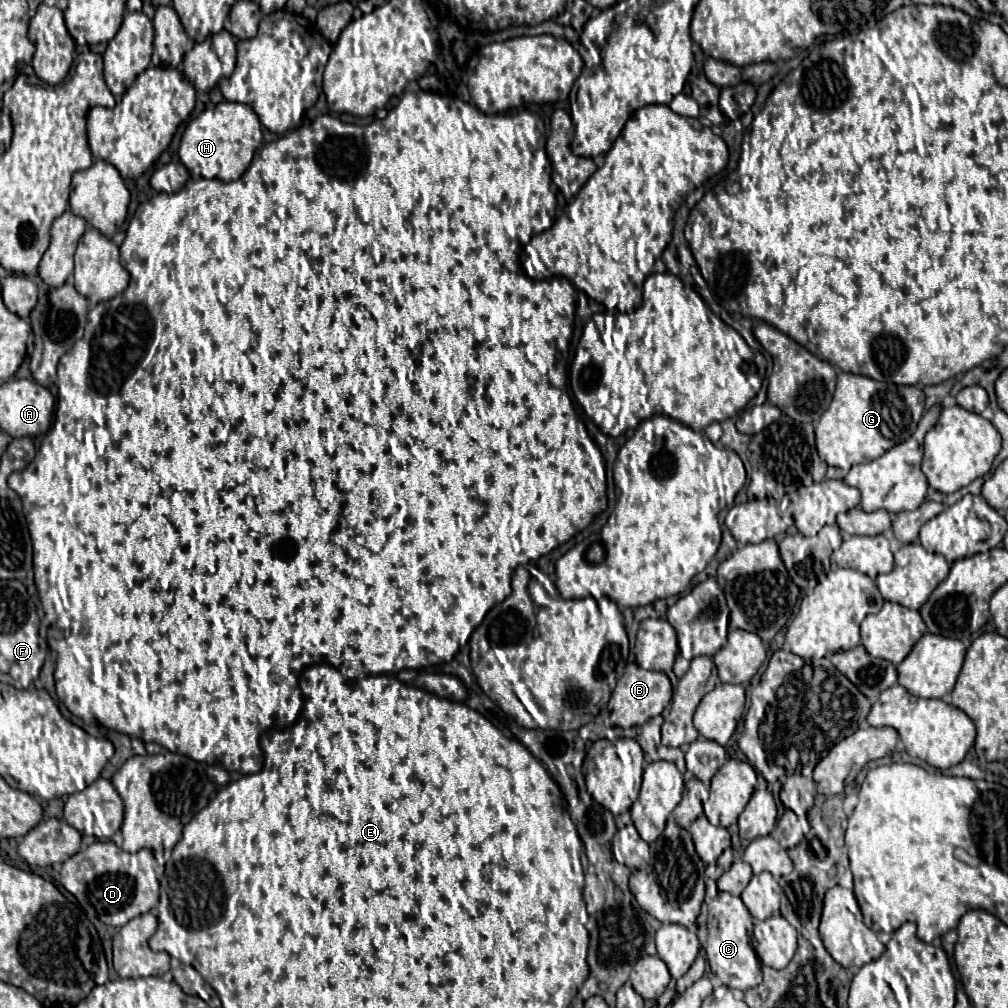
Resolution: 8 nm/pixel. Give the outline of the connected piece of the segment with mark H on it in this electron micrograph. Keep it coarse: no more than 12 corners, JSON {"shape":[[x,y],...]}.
{"shape":[[223,100],[187,124],[191,174],[231,182],[249,168],[261,122]]}

